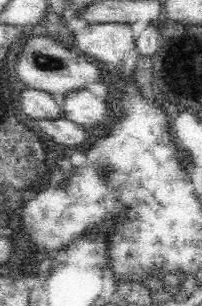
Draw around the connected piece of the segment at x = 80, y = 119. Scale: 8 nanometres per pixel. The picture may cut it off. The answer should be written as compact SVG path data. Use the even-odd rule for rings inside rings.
M90 91L72 92L62 104L64 117L71 119L85 128L97 128L103 126L111 120L115 120L113 115L118 112L111 111L111 104L105 100L100 100Z

